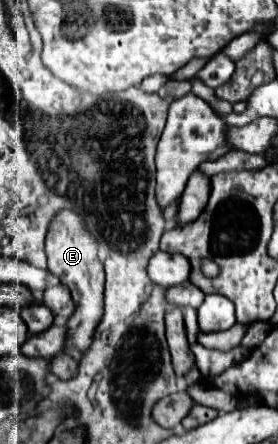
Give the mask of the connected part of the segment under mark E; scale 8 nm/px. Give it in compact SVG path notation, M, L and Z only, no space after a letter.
M58 210L50 220L48 236L46 236L46 256L48 270L60 278L64 286L70 288L78 310L68 320L68 352L76 358L90 346L94 326L102 316L104 302L104 266L98 258L98 242L90 234L84 218L74 210Z

